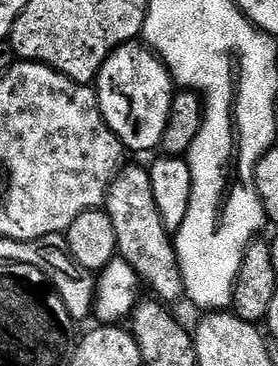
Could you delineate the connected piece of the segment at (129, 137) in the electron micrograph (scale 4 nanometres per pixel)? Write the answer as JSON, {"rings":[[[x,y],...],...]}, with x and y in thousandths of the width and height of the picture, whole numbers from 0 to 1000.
{"rings":[[[421,120],[371,158],[378,167],[356,169],[338,240],[367,314],[399,347],[403,366],[432,383],[435,399],[457,410],[478,407],[489,418],[518,418],[529,407],[554,404],[604,363],[626,213],[604,197],[601,178],[529,120],[446,120],[460,123]]]}

